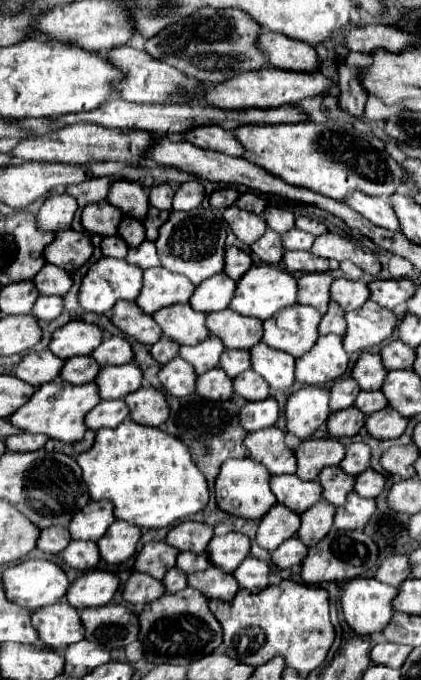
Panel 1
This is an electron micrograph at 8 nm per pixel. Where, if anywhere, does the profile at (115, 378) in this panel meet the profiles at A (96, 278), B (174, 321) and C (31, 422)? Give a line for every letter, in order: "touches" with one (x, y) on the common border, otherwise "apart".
A: apart
B: apart
C: touches (97, 391)

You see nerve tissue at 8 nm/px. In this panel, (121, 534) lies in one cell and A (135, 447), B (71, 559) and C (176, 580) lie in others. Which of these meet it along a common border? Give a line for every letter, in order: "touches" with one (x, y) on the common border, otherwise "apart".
A: touches (130, 523)
B: touches (98, 551)
C: apart

